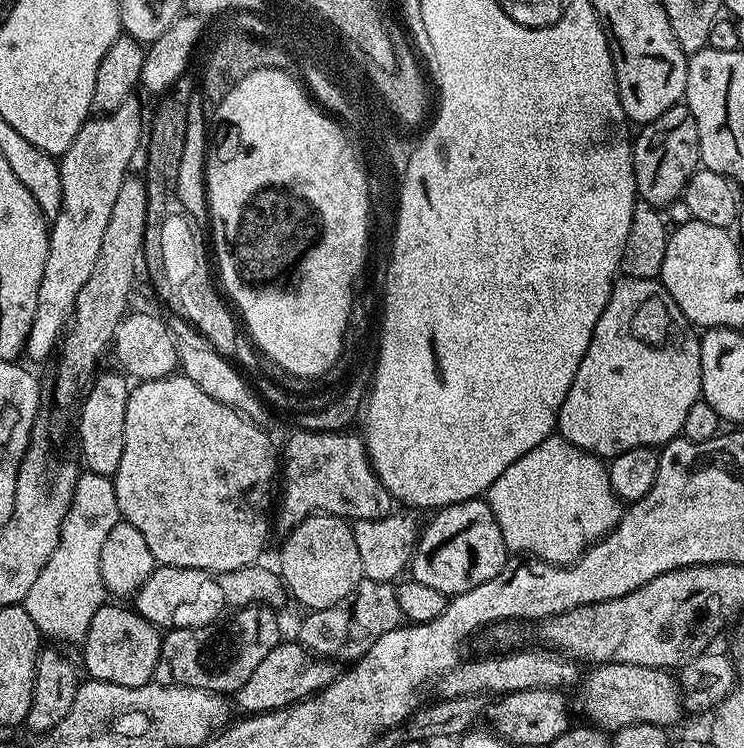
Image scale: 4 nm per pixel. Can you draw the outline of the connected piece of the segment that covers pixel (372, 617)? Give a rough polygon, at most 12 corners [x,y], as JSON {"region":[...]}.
{"region":[[361,579],[341,604],[309,611],[298,642],[355,662],[401,627],[396,589]]}

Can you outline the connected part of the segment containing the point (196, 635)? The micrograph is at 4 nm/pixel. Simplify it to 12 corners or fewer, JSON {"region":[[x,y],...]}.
{"region":[[271,607],[163,633],[154,677],[235,694],[282,643]]}

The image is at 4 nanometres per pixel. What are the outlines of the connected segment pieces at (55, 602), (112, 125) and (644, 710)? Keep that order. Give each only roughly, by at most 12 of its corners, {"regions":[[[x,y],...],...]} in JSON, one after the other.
{"regions":[[[83,471],[58,546],[22,605],[76,645],[106,602],[115,483]],[[131,98],[59,157],[38,310],[24,343],[53,359],[146,136]],[[598,664],[579,681],[597,728],[669,726],[682,713],[671,671]]]}

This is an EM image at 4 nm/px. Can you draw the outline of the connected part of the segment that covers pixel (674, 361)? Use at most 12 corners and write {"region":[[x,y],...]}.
{"region":[[624,276],[558,432],[591,456],[663,446],[701,399],[697,329]]}

